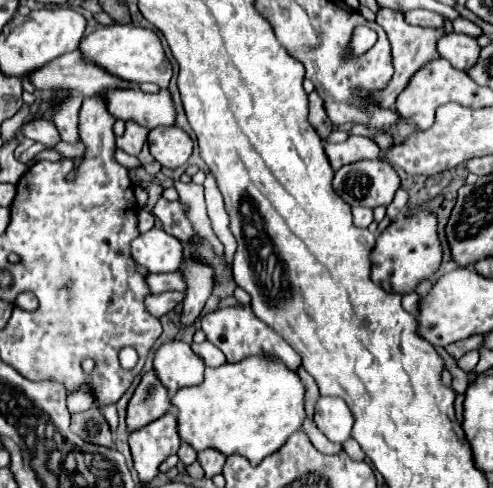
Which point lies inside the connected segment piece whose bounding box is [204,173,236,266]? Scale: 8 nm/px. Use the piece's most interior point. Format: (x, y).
(216, 212)

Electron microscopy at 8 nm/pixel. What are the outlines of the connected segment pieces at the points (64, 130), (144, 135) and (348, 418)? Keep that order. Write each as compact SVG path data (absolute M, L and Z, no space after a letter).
M72 95L68 101L62 101L62 105L54 113L54 123L62 135L62 141L66 143L78 143L78 109L82 105L82 95Z
M126 121L126 131L120 139L116 139L116 145L130 155L138 155L146 141L148 141L148 129L144 129L134 121Z
M320 397L316 401L314 423L334 443L344 443L352 437L352 413L336 397Z

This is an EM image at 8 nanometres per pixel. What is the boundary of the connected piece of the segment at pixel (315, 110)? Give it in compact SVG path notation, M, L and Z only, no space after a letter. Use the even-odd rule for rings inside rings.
M312 91L310 93L310 121L312 121L312 125L318 129L318 133L320 133L320 137L322 139L326 139L328 135L330 135L330 131L332 131L332 121L328 119L328 115L326 115L326 109L324 109L324 101L322 101L322 97L318 95L318 91Z

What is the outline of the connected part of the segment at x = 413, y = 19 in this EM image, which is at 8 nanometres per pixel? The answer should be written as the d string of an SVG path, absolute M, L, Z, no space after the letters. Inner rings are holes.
M412 9L404 13L406 21L412 25L422 25L422 27L444 27L444 17L428 11L428 9Z

